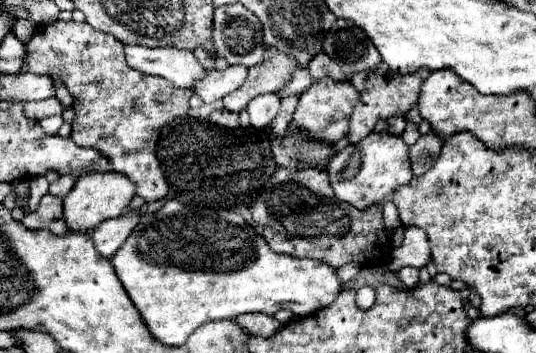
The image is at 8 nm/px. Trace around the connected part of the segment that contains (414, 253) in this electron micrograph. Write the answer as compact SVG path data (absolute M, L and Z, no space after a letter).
M408 228L402 246L390 250L388 268L392 268L392 272L396 274L404 266L426 266L428 260L430 260L430 246L424 230Z

